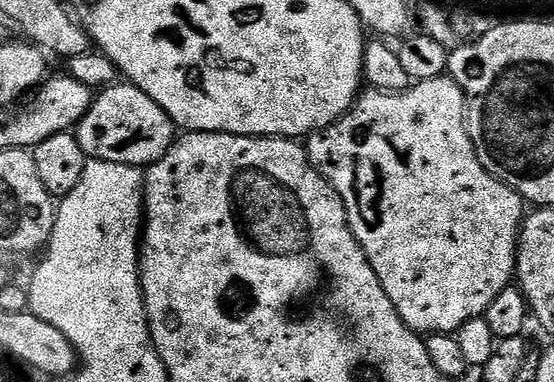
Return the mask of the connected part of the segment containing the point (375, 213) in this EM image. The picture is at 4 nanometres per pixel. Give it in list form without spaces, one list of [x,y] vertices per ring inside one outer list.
[[[451,77],[416,83],[406,91],[365,90],[347,115],[327,131],[317,133],[307,140],[306,150],[318,173],[322,173],[322,177],[326,177],[328,184],[342,197],[354,237],[366,253],[382,289],[386,289],[386,297],[390,297],[402,321],[417,335],[429,337],[459,332],[471,319],[484,317],[491,303],[510,287],[516,275],[516,251],[520,245],[521,228],[526,218],[526,201],[517,191],[495,179],[478,159],[476,146],[468,132],[464,91]]]

